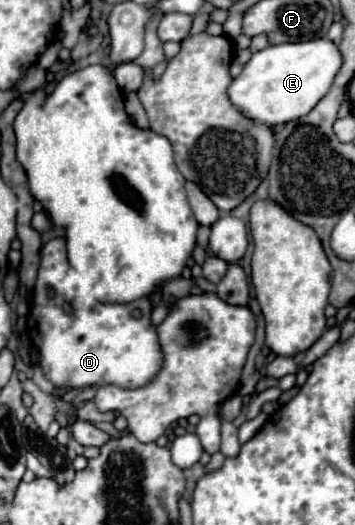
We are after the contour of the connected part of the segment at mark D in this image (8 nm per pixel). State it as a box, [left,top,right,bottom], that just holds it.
[28,238,162,386]

